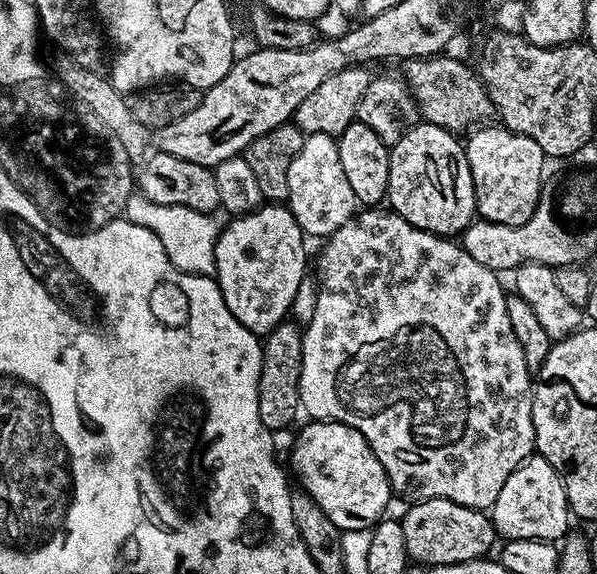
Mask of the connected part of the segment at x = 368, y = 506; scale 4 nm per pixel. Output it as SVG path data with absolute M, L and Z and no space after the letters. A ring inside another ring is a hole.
M335 420L306 422L294 440L290 468L292 476L294 471L302 483L301 491L307 492L342 532L373 529L390 504L390 479L384 466L380 466L380 458L359 432Z

